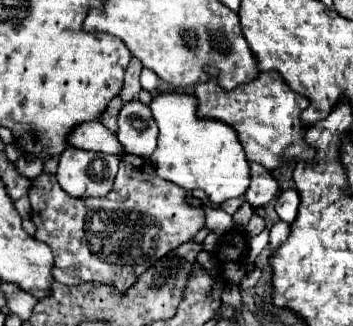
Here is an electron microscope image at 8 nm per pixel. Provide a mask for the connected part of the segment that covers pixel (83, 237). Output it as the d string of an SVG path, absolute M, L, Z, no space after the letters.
M132 154L122 156L114 186L106 196L74 198L74 196L68 196L58 186L58 180L54 174L40 174L40 178L32 180L28 198L32 204L32 222L38 228L34 238L52 248L54 252L52 276L56 282L62 282L68 286L80 284L80 282L112 280L114 284L120 284L120 288L128 288L132 286L132 280L140 276L140 272L146 272L156 260L160 260L180 244L192 240L198 234L198 230L204 226L204 210L192 208L186 204L184 188L160 178L150 160L132 156Z

